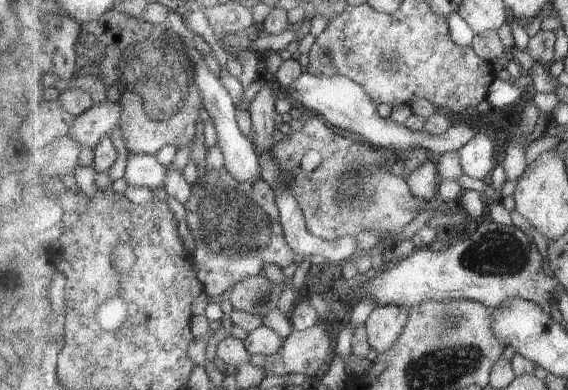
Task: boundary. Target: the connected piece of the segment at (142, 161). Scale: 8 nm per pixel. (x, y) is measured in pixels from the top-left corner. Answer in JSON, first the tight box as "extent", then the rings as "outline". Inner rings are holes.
{"extent":[123,152,169,190],"outline":[[[131,152],[123,177],[129,185],[143,186],[153,190],[163,187],[163,181],[167,181],[167,175],[169,175],[169,168],[157,159],[156,154]]]}

